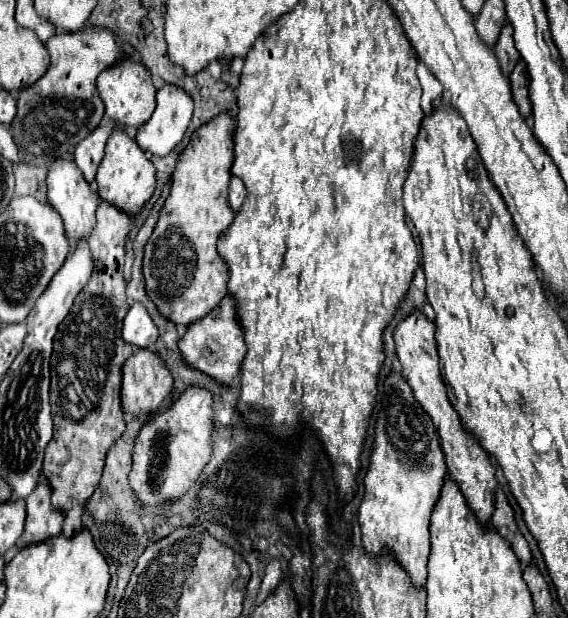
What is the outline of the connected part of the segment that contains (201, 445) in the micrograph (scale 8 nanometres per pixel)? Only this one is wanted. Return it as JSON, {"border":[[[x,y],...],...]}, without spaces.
{"border":[[[200,387],[186,389],[170,409],[150,415],[136,437],[134,465],[130,471],[130,485],[144,505],[164,505],[166,501],[184,495],[196,483],[212,455],[212,417],[212,395]]]}

